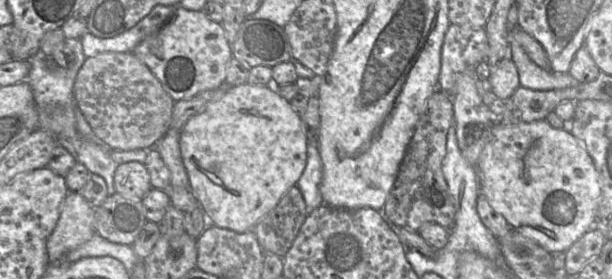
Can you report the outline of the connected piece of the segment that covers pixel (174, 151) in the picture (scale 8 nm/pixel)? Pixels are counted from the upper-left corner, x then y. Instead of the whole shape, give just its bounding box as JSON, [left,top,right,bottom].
[155,128,189,187]

